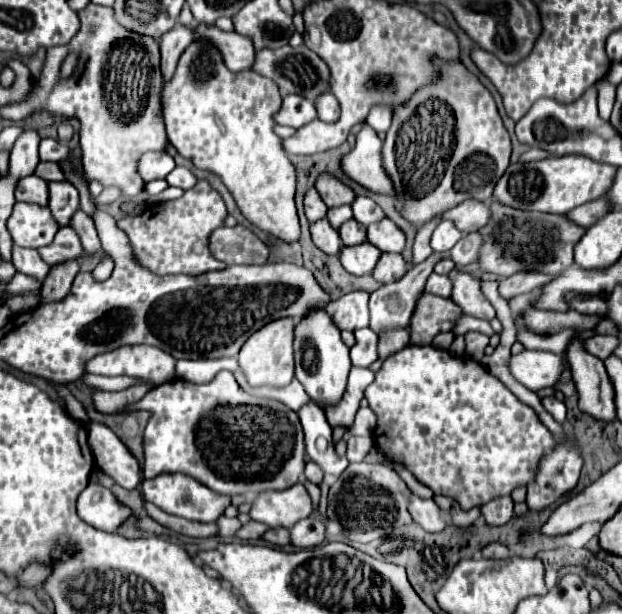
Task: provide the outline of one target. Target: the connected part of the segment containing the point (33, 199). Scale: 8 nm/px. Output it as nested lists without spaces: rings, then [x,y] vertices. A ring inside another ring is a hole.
[[[36,174],[20,178],[16,184],[16,200],[38,206],[48,206],[48,182]]]

